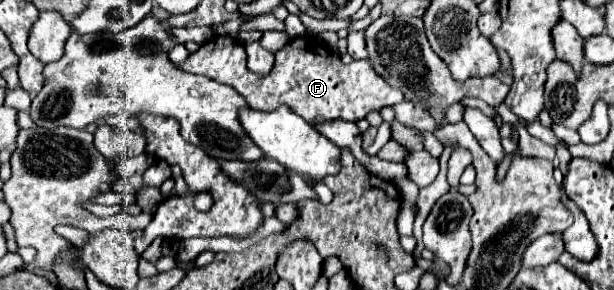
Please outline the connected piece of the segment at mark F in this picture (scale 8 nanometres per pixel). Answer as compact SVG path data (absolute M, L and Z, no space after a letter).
M213 36L213 38L215 40L205 42L179 68L233 86L253 110L269 112L279 108L281 104L287 104L309 124L335 120L335 118L357 122L365 118L369 112L381 110L383 106L393 106L403 100L403 92L391 88L381 76L377 76L369 60L353 60L351 64L343 64L341 58L335 52L327 50L323 42L315 36L303 36L303 38L299 36L289 40L279 52L275 52L275 66L267 76L257 76L247 70L245 48L243 44L237 42L237 38L227 38L227 36Z

